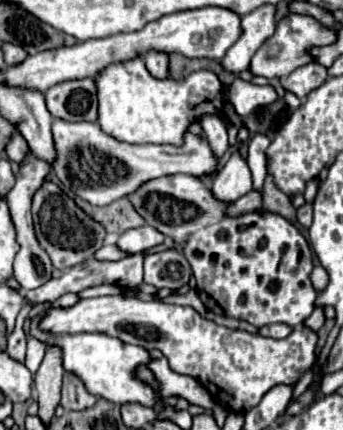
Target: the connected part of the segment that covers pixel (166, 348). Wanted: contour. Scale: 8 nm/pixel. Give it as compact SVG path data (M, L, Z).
M120 295L80 299L72 307L50 307L50 309L42 311L40 331L52 333L52 335L74 335L74 333L84 333L84 331L106 333L106 335L118 337L126 343L142 345L148 351L160 349L176 373L184 373L184 375L198 379L212 393L212 397L218 405L222 405L228 411L236 411L236 413L250 411L254 405L258 405L258 401L264 397L264 393L268 389L272 389L274 385L296 383L302 377L302 373L316 359L316 333L304 325L298 325L286 339L278 341L272 337L252 335L248 331L234 331L228 327L220 327L214 321L204 319L192 307L168 305L168 303L158 303L158 301L124 299Z

